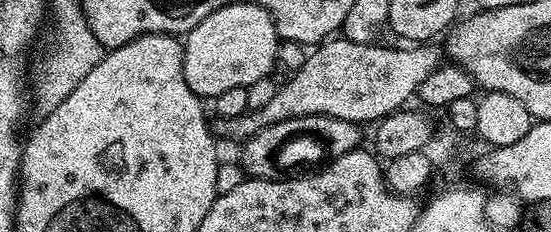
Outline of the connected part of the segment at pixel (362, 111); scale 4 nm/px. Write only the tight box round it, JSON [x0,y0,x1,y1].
[220,35,440,139]

